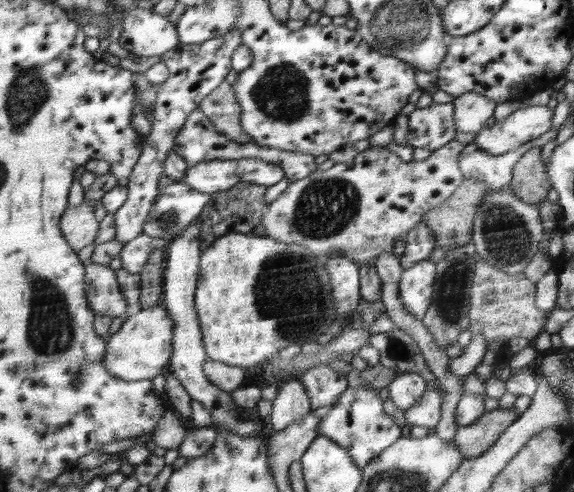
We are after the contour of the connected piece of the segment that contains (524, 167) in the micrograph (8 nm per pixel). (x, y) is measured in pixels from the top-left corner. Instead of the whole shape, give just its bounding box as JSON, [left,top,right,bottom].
[512,146,550,203]

